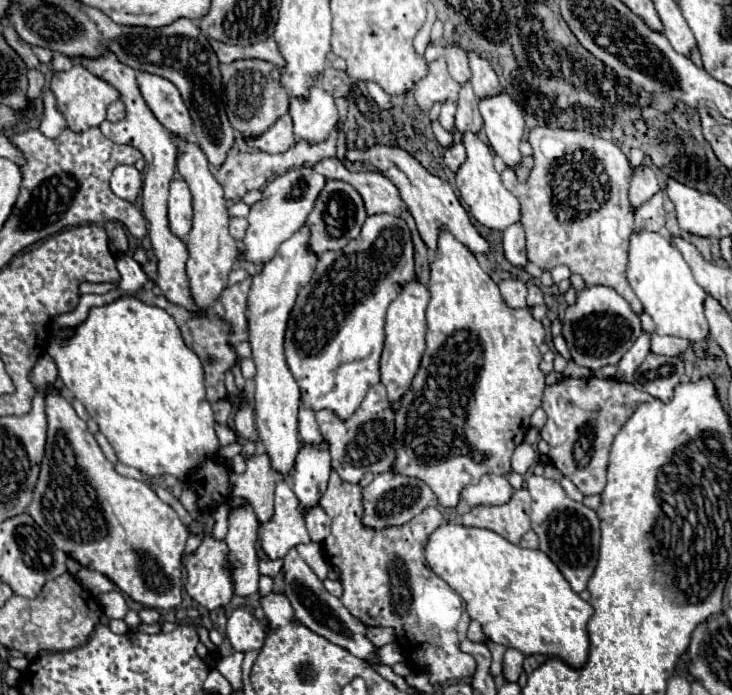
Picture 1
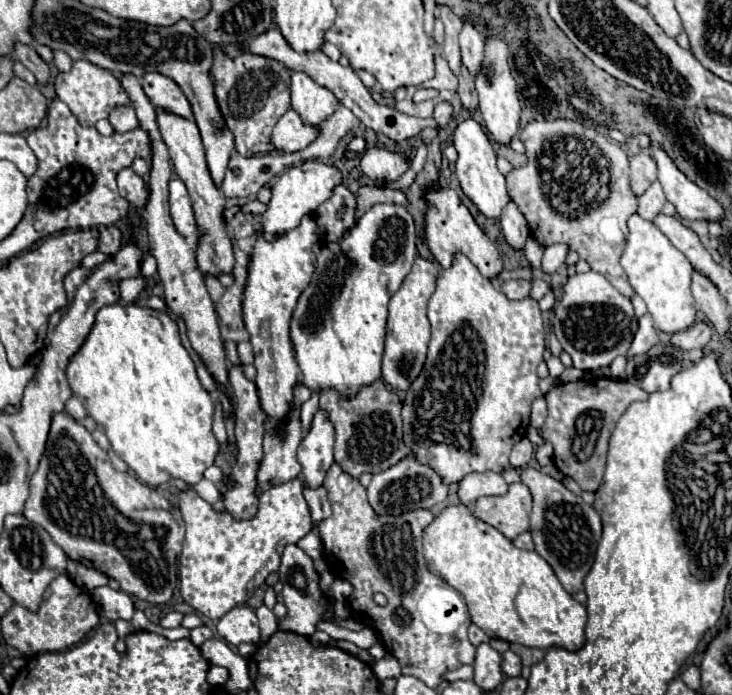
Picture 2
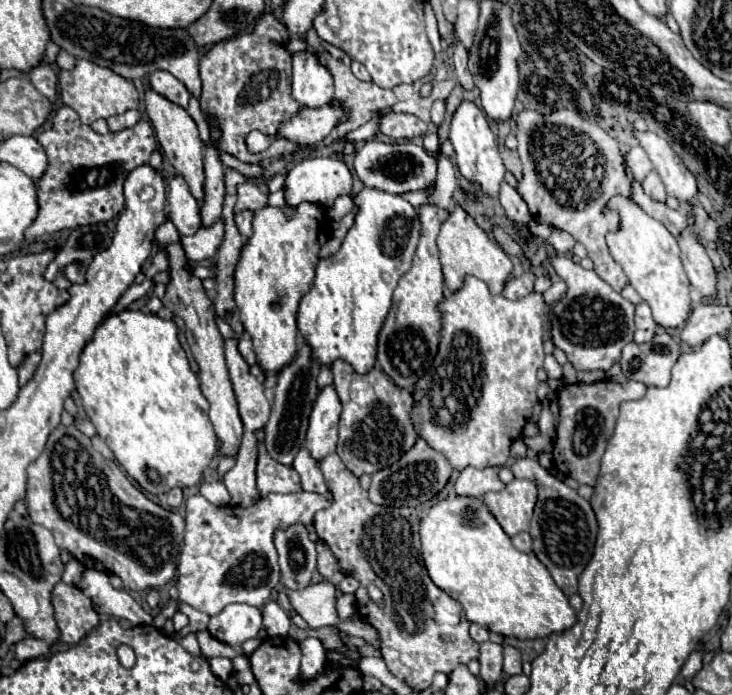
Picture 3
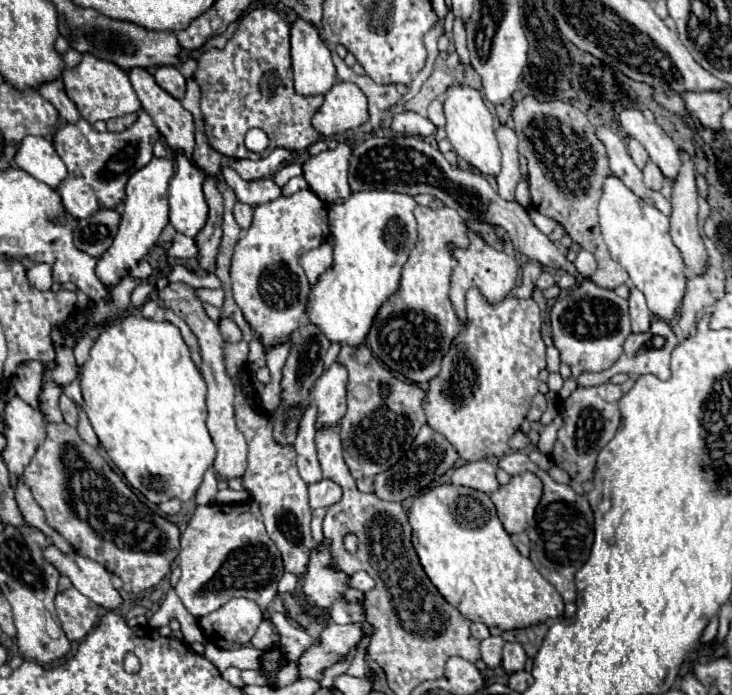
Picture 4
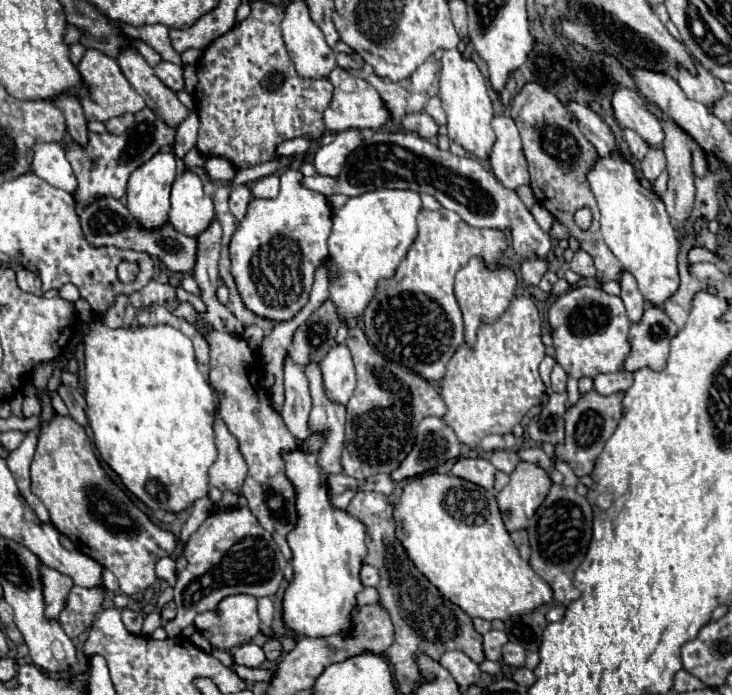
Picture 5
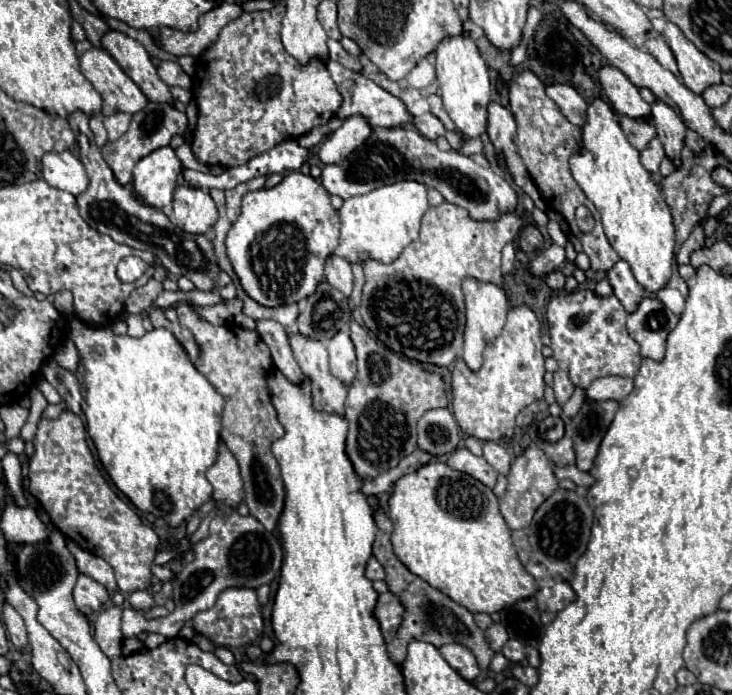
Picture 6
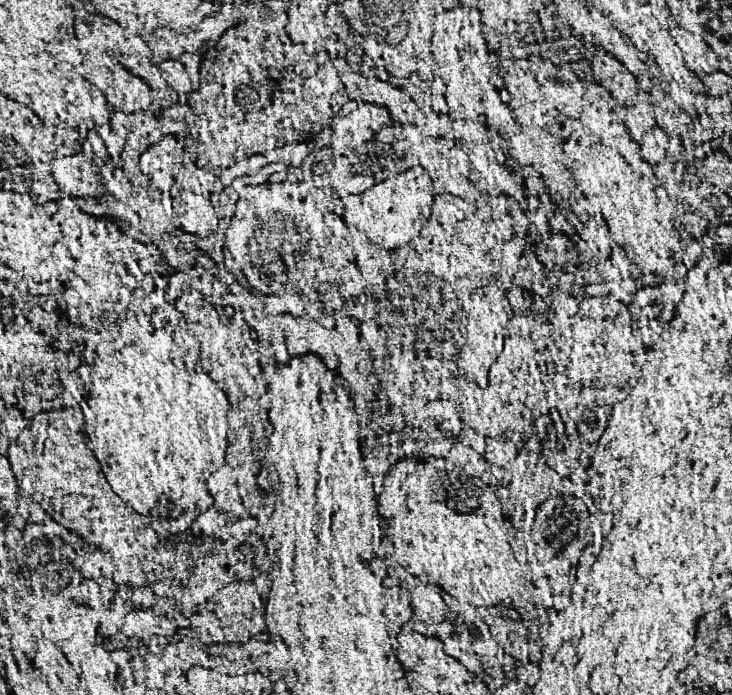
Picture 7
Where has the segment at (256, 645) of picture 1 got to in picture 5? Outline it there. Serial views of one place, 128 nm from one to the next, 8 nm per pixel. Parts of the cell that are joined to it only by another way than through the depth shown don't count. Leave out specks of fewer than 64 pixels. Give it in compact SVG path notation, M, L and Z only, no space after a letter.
M228 596L216 610L196 616L198 632L220 650L232 650L250 642L260 632L260 618L254 596Z

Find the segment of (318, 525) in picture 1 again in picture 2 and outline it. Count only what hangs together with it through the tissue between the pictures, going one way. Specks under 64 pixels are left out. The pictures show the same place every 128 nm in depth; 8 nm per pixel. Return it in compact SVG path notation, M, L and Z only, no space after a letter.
M304 486L304 498L310 506L310 512L312 512L312 520L314 524L322 518L328 518L332 514L332 508L330 508L330 502L328 502L328 496L326 496L326 488L320 486L320 488L308 488Z

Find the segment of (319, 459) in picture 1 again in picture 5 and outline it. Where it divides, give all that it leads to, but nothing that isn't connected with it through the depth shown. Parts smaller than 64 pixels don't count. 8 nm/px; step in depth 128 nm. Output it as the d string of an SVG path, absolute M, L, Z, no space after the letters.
M336 344L330 348L330 352L320 362L322 376L324 376L324 388L332 402L346 404L356 388L356 372L352 354L348 352L346 344Z

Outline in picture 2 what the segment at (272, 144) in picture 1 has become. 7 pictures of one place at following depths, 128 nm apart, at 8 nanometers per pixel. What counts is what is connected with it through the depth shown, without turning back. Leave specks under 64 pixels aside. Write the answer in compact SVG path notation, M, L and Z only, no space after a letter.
M288 110L274 126L272 132L272 144L276 150L284 152L296 152L312 144L316 136L320 134L320 128L308 128L300 116L296 116L296 110Z

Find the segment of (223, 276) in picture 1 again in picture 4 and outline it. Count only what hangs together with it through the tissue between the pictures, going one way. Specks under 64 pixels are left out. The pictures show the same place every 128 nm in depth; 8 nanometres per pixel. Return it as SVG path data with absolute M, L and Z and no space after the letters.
M132 68L128 72L128 78L130 78L132 86L134 86L134 92L138 94L140 102L142 102L142 108L152 116L156 128L160 130L160 134L164 136L168 146L172 150L182 150L190 158L192 148L194 148L194 120L192 120L192 114L176 98L172 98L166 90L162 90L156 84L154 76L146 68Z

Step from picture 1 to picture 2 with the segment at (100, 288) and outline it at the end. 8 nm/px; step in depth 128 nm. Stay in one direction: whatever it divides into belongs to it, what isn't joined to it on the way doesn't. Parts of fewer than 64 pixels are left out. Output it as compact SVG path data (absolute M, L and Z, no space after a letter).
M128 278L120 284L120 290L122 290L122 300L126 302L134 302L138 298L138 294L144 290L146 282L144 278Z

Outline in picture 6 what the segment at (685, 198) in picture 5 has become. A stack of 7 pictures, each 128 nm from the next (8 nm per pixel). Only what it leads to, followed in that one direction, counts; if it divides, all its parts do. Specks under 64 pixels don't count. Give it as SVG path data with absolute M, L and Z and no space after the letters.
M656 100L652 104L652 120L656 124L656 134L664 144L666 156L672 158L676 166L680 166L680 150L684 146L684 134L686 134L682 118L676 114L674 108L664 104L662 100Z

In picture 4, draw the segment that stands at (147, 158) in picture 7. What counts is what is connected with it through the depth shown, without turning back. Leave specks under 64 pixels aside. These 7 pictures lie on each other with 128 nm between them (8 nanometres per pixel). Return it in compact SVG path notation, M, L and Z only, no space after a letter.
M154 156L150 164L146 164L144 168L130 176L126 184L126 200L118 234L114 238L114 244L102 254L96 266L96 274L106 286L116 286L124 278L128 268L136 266L136 262L142 260L160 238L164 226L168 224L168 182L172 174L174 174L172 160Z

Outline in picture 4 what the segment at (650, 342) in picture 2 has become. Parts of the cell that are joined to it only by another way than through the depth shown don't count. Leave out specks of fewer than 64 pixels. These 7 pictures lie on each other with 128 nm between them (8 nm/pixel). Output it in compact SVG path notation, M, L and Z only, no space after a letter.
M630 288L630 318L632 318L632 332L646 332L650 328L650 310L646 306L644 294L638 288Z

